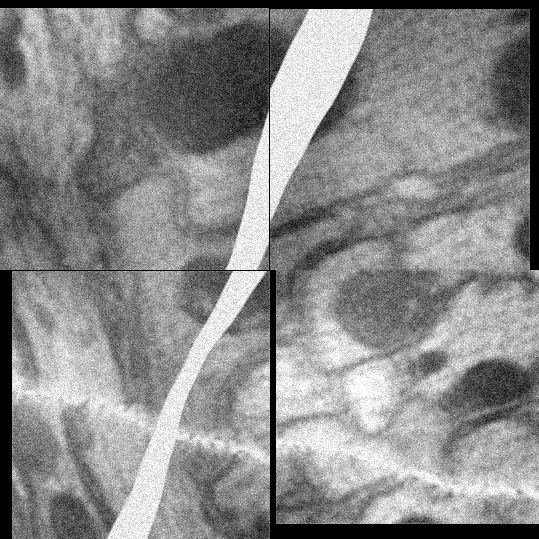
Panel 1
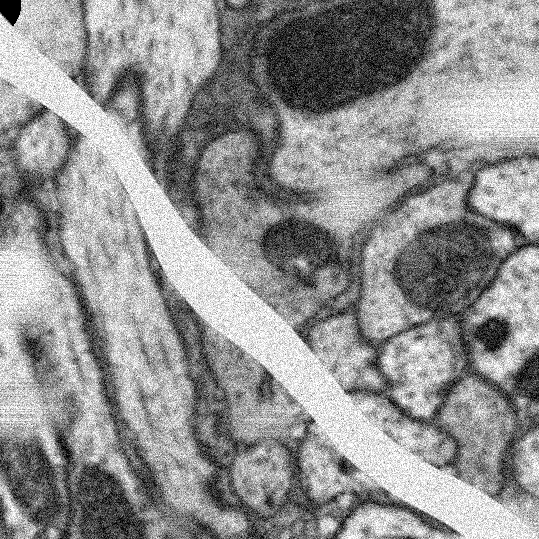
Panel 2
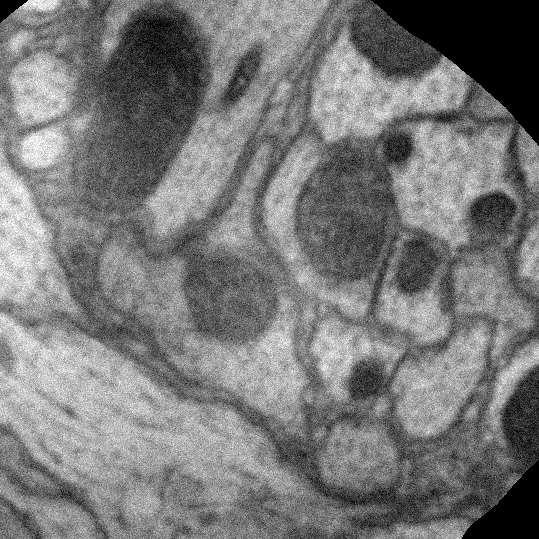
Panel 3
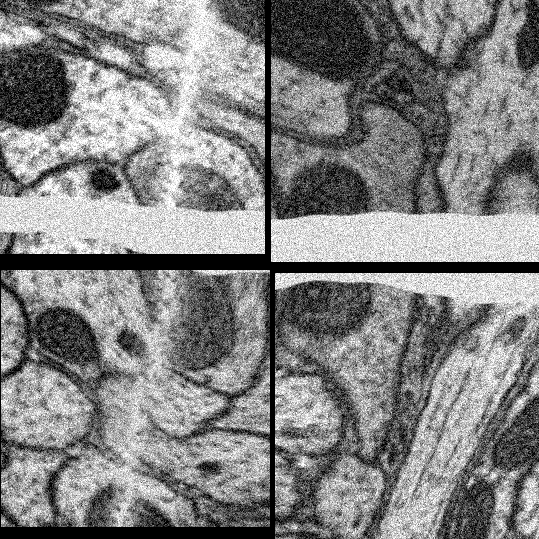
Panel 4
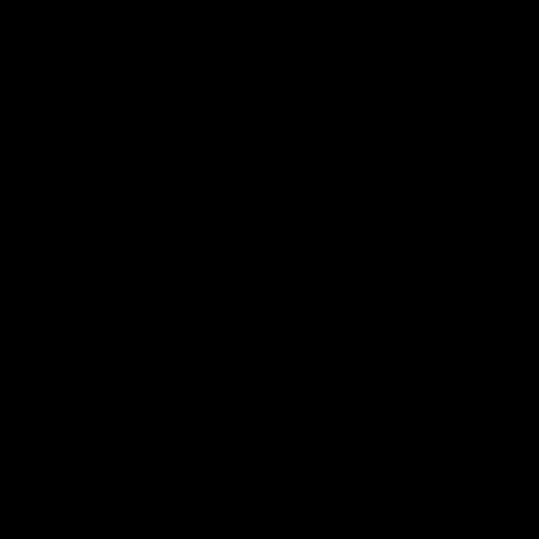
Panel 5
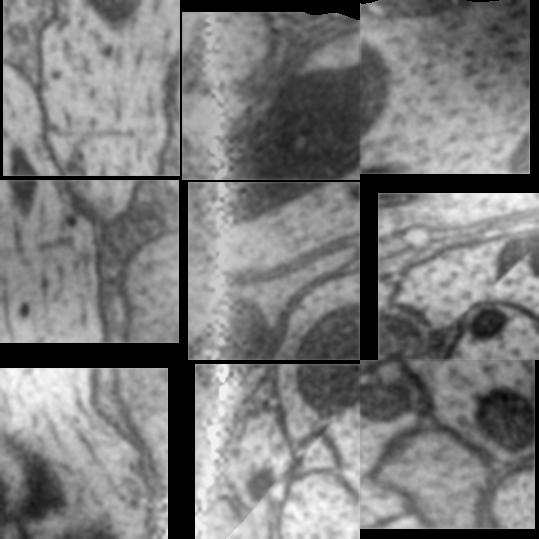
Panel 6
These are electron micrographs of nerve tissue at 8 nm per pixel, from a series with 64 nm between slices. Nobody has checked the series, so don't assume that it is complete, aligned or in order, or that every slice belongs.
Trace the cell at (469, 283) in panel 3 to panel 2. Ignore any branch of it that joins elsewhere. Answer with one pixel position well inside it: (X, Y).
(486, 424)

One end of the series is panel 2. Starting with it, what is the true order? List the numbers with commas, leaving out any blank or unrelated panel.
2, 1, 4, 6, 3

